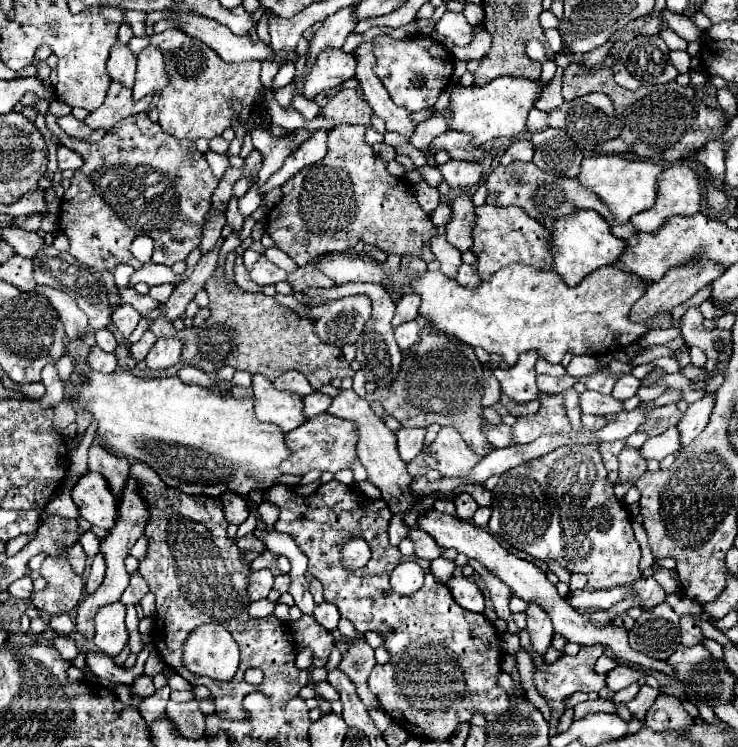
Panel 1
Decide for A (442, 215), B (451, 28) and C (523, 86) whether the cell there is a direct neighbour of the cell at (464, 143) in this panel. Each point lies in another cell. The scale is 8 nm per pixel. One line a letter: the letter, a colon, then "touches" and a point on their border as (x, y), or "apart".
A: apart
B: apart
C: touches (466, 134)

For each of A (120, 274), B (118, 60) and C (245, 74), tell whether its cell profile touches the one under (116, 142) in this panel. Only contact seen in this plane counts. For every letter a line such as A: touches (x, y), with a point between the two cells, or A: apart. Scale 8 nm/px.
A: touches (124, 264)
B: apart
C: touches (173, 135)

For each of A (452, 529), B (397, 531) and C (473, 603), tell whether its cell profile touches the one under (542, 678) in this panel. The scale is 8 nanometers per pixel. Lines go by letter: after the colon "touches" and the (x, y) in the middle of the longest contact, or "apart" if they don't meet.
A: touches (594, 645)
B: apart
C: apart

